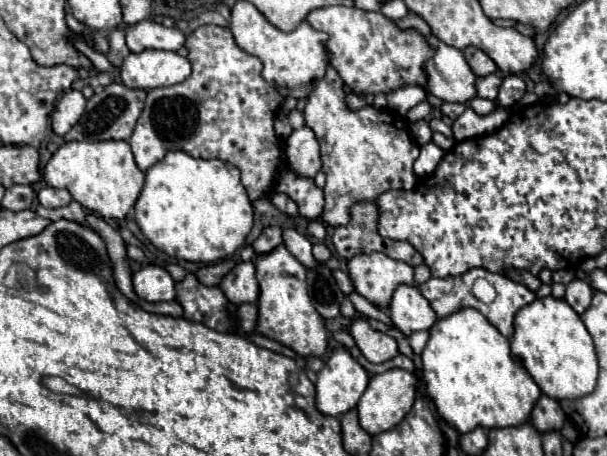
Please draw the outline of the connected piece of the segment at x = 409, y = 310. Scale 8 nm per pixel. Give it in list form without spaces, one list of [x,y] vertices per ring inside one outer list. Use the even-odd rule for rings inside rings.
[[[417,285],[397,287],[389,311],[395,329],[399,329],[407,337],[415,331],[431,329],[433,323],[437,321],[435,313],[431,311],[427,299],[419,293]]]

